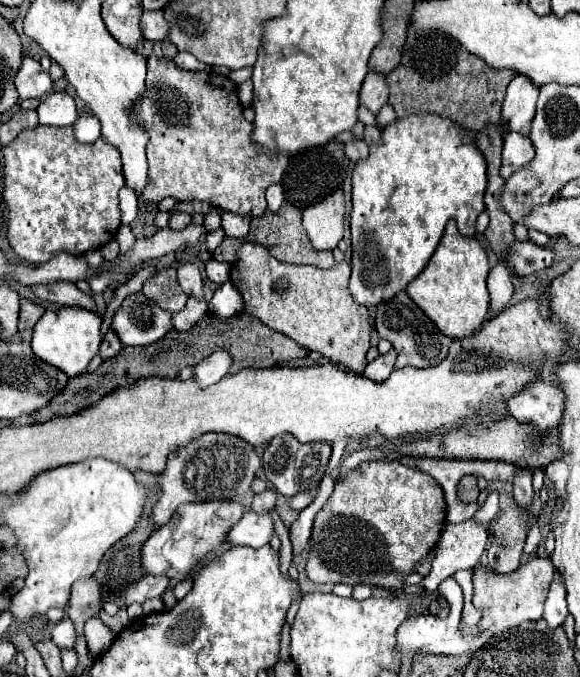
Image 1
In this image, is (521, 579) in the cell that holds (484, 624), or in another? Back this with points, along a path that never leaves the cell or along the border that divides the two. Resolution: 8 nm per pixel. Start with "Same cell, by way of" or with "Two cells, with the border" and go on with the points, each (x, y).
Same cell, by way of (505, 598)

